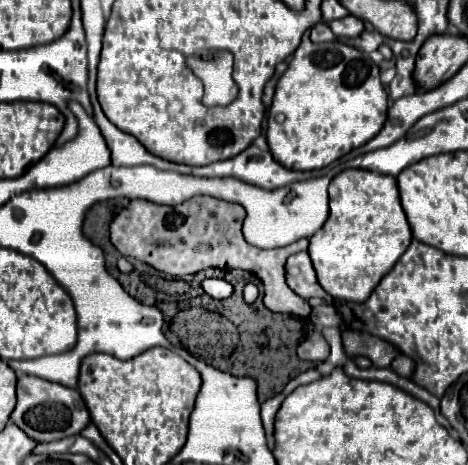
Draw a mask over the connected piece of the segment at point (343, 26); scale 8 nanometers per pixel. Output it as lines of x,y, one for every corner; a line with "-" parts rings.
346,16
332,22
332,32
340,38
356,38
364,30
364,24
356,16

